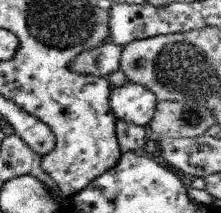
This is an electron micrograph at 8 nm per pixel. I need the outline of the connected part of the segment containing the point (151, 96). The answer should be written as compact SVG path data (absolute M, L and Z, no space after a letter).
M132 82L110 91L110 109L118 121L147 129L151 123L154 107L158 107L158 97L151 88Z

